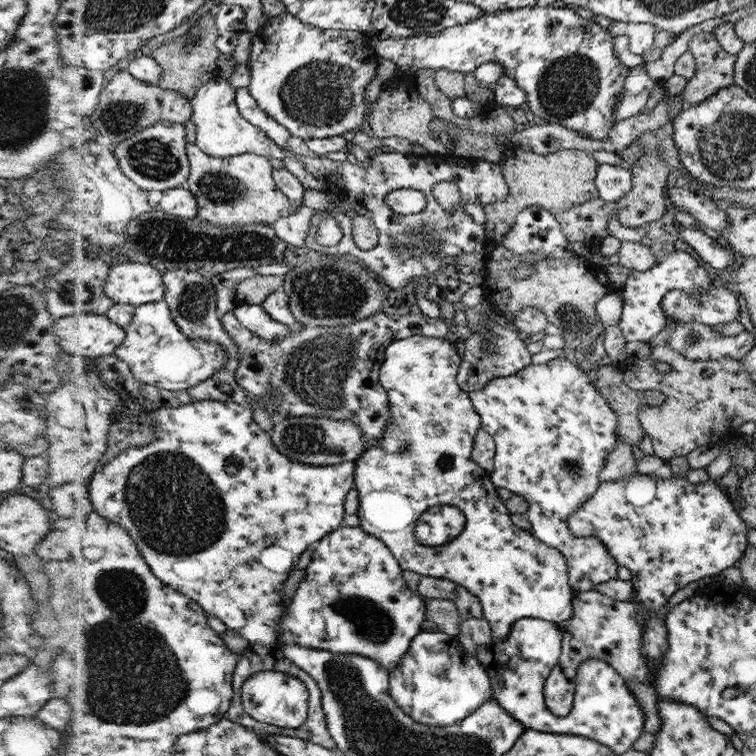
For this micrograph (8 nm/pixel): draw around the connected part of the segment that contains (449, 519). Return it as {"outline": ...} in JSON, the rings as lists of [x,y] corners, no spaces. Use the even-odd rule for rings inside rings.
{"outline":[[[443,504],[429,508],[417,520],[416,535],[423,545],[448,547],[460,533],[464,532],[466,517],[459,508]]]}

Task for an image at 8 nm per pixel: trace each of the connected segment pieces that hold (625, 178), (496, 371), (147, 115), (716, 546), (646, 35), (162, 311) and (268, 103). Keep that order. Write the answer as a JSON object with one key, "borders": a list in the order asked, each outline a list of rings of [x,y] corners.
{"borders":[[[[599,164],[596,186],[599,198],[604,201],[617,202],[632,189],[632,174],[627,166]]],[[[482,300],[475,307],[466,308],[468,324],[472,335],[465,340],[465,357],[461,370],[458,371],[458,383],[466,392],[483,389],[486,383],[496,377],[510,376],[526,368],[532,362],[532,353],[526,349],[523,334],[512,326],[502,323],[500,319],[492,321],[491,304]]],[[[125,65],[111,74],[106,88],[100,94],[99,106],[90,115],[90,120],[94,120],[90,124],[94,124],[94,128],[102,136],[110,136],[115,148],[116,144],[123,143],[139,132],[160,123],[161,120],[186,124],[193,120],[194,113],[194,106],[189,98],[170,88],[138,80]]],[[[635,472],[632,476],[612,482],[602,481],[598,490],[569,516],[568,523],[570,532],[573,532],[574,536],[596,537],[601,540],[618,564],[626,566],[632,573],[632,579],[629,580],[633,586],[631,602],[647,610],[647,617],[643,620],[642,653],[652,673],[650,684],[654,686],[656,668],[660,667],[666,649],[669,648],[666,640],[668,628],[665,623],[670,609],[669,600],[677,591],[690,583],[696,583],[706,576],[717,576],[722,570],[738,564],[748,544],[745,521],[741,519],[734,503],[720,490],[715,481],[692,484],[684,480],[684,477],[671,475],[664,480],[656,475]]],[[[594,15],[594,21],[601,24],[614,36],[628,36],[626,42],[632,54],[644,54],[654,46],[654,36],[658,31],[655,24],[650,23],[625,23],[613,21],[605,16]]],[[[166,300],[137,307],[137,314],[126,329],[129,335],[115,354],[130,364],[138,380],[166,390],[190,390],[218,374],[231,359],[219,342],[192,340],[184,334]]],[[[286,12],[271,18],[266,27],[253,34],[254,46],[251,54],[253,81],[249,86],[260,106],[272,118],[286,125],[293,136],[307,141],[314,138],[328,139],[348,130],[366,128],[370,108],[365,94],[375,77],[377,60],[371,38],[363,32],[323,29]]]]}

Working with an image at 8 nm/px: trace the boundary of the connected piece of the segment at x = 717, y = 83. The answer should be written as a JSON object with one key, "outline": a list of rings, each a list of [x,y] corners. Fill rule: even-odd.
{"outline":[[[712,32],[694,35],[688,51],[694,57],[695,71],[678,95],[684,102],[684,108],[700,104],[721,88],[735,84],[733,70],[736,55],[728,54],[721,48]]]}

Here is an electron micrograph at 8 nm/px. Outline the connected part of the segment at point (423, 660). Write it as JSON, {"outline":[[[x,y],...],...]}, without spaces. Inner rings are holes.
{"outline":[[[422,632],[413,640],[402,664],[389,672],[389,688],[408,716],[440,727],[460,723],[493,696],[493,685],[481,662],[462,648],[457,636],[442,632]]]}

